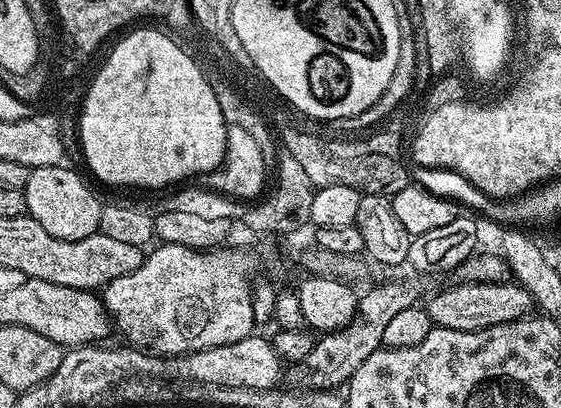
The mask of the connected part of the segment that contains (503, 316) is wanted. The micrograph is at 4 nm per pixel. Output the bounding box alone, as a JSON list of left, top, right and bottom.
[424,280,535,331]

